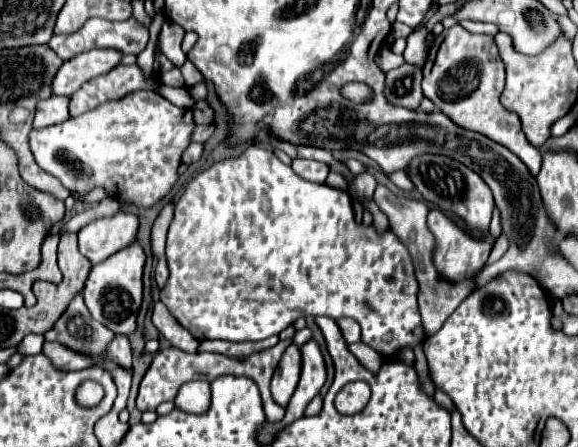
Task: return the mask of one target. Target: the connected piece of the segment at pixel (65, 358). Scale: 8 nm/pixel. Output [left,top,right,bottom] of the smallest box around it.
[43,342,93,370]

